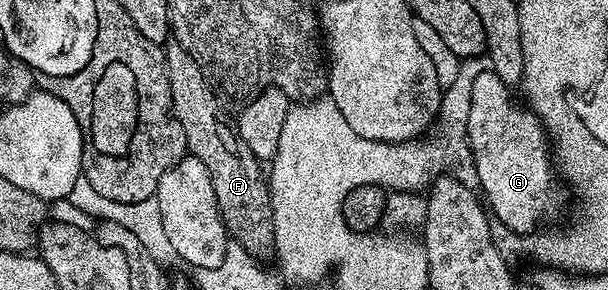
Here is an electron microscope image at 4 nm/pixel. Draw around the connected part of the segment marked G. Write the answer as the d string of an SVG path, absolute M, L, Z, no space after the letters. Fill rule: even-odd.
M494 71L479 74L473 82L467 137L474 135L474 144L470 147L472 153L478 151L477 186L492 208L493 218L515 235L528 235L549 224L546 222L550 214L558 207L559 180L545 127L529 106L514 100L510 91L513 91L511 84L500 81Z

